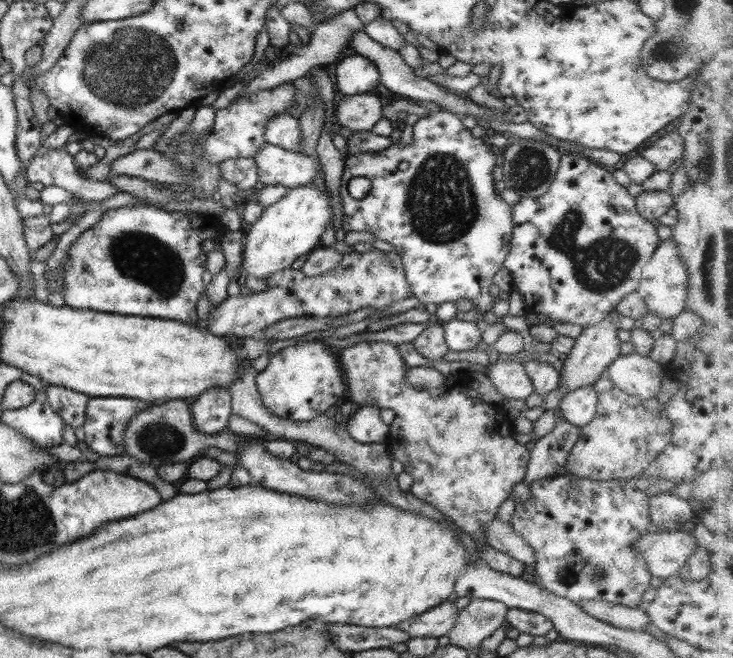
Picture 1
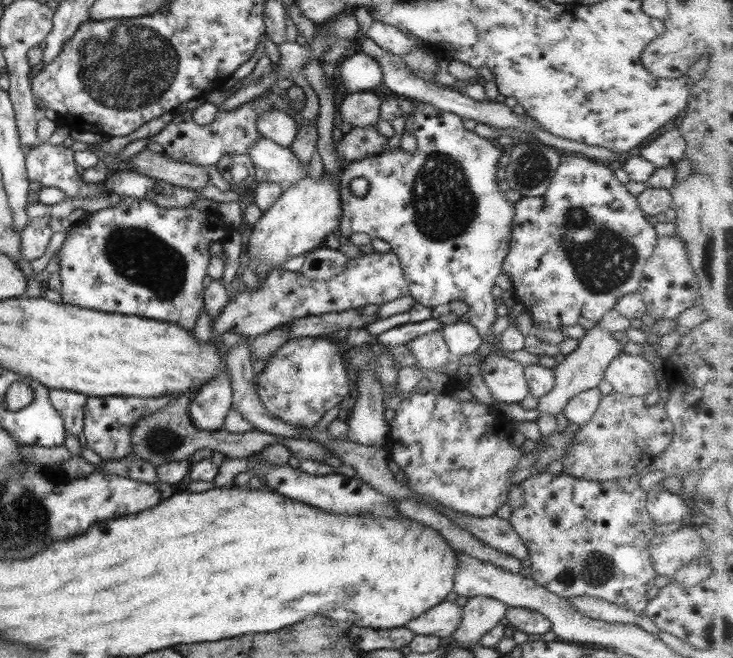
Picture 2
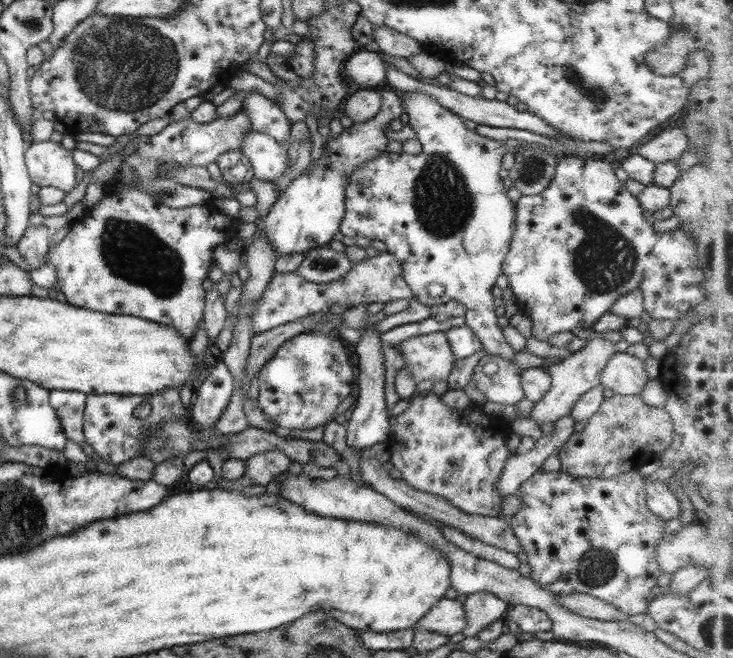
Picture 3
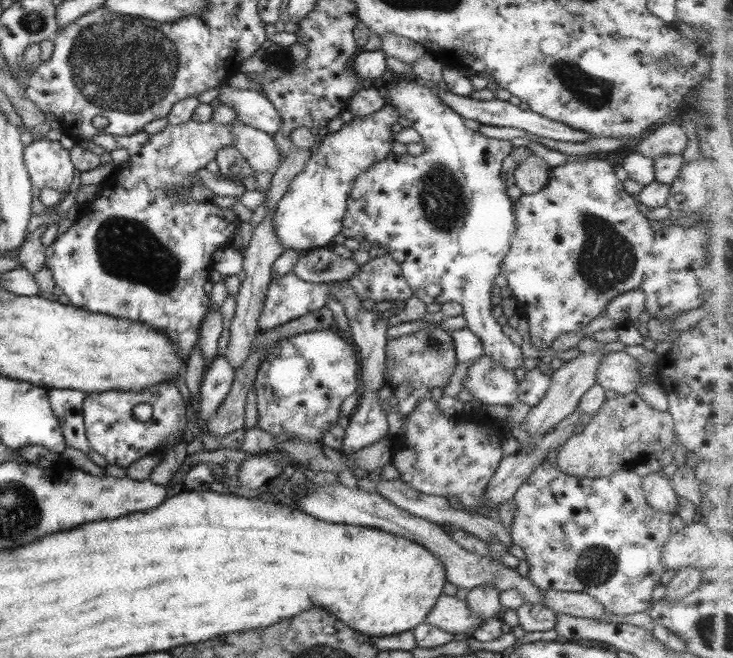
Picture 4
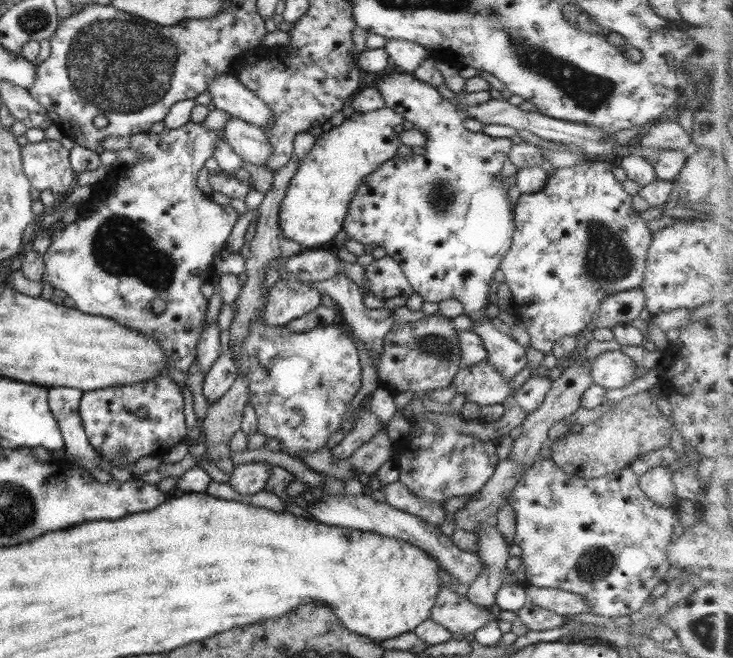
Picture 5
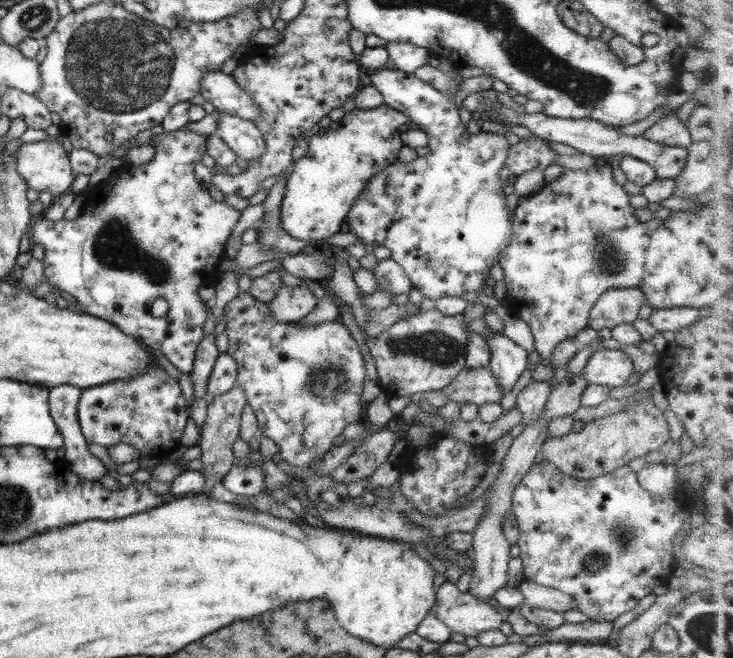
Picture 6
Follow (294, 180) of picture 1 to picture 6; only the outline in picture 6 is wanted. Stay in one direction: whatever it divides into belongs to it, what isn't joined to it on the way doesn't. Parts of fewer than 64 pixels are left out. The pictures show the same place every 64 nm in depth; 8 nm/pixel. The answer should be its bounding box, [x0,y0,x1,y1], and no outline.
[211,110,265,161]

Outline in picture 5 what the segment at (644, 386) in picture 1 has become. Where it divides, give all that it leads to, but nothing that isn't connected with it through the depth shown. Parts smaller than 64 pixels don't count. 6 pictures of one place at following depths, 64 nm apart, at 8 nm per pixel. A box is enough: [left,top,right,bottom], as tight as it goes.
[589,350,635,388]

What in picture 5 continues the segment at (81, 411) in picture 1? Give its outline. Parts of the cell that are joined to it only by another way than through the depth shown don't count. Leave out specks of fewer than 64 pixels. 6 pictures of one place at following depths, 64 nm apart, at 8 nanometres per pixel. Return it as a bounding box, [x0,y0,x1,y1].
[47,386,100,473]

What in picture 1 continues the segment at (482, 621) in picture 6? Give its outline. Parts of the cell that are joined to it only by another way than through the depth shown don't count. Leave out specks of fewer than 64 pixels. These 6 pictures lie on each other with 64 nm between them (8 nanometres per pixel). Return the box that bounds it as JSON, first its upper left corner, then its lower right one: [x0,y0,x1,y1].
[394,601,457,638]

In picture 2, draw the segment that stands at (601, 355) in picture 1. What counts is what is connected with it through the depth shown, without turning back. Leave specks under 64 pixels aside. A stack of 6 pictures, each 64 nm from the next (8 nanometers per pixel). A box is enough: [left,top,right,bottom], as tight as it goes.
[537,325,620,418]

